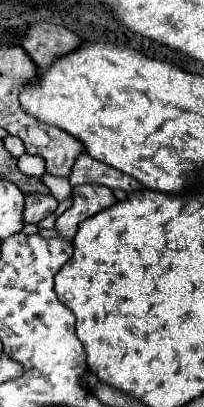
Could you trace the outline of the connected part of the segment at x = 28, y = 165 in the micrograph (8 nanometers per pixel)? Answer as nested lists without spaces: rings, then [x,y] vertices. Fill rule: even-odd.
[[[22,155],[18,159],[18,167],[26,173],[26,175],[34,175],[34,177],[42,177],[44,175],[44,159],[42,157],[34,157],[34,155]]]

